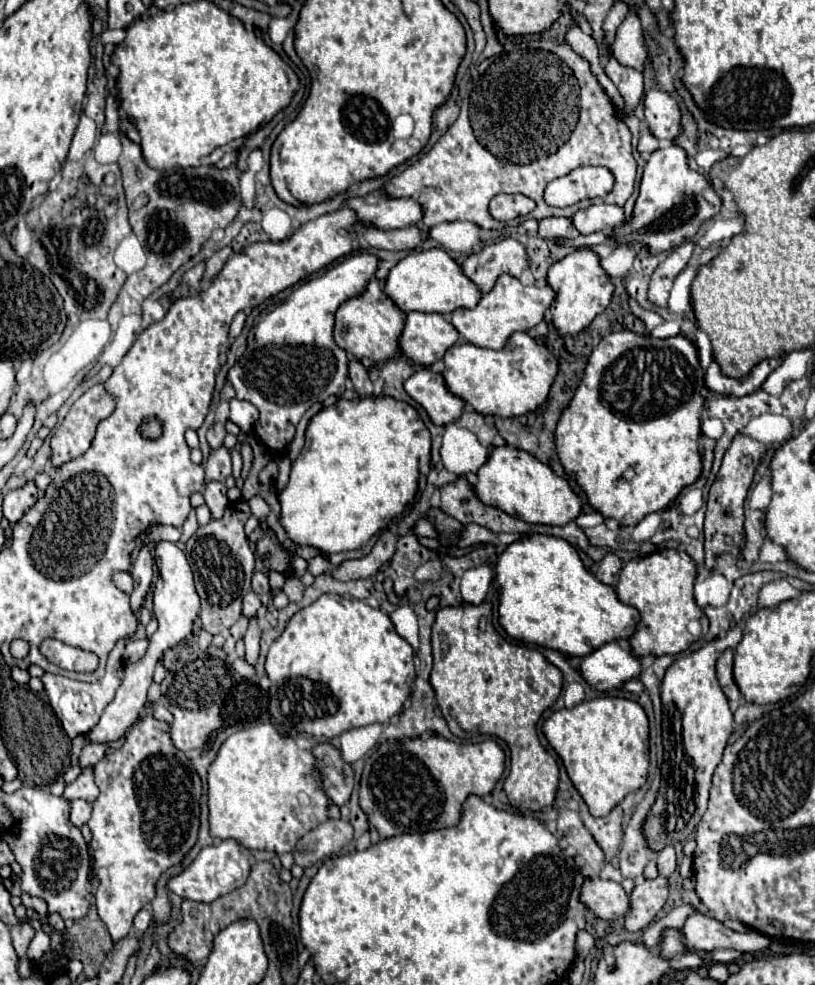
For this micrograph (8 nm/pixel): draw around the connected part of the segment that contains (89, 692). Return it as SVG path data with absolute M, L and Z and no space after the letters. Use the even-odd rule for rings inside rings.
M128 641L116 645L116 651L112 651L112 655L108 657L104 677L100 681L96 681L96 683L82 683L82 681L74 681L74 679L68 679L68 677L52 675L52 673L46 673L42 677L44 689L46 689L48 697L50 697L50 705L52 705L56 717L60 719L60 723L62 723L62 727L64 727L64 731L66 731L66 735L70 739L74 739L78 735L86 735L98 723L104 707L114 699L114 693L120 687L122 675L124 675L124 665L122 665L120 655L122 655L122 649L124 649L126 643Z

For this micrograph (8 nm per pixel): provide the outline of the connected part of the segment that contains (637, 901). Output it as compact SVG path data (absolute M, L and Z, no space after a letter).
M656 877L656 879L646 879L644 883L636 885L634 891L630 893L632 909L626 915L626 929L628 931L640 931L652 923L656 913L664 907L668 899L668 879L666 877Z

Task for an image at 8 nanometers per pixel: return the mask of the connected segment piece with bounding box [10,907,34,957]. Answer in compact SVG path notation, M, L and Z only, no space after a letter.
M16 907L16 917L20 919L20 923L10 927L12 943L14 943L14 949L16 949L18 957L24 957L26 949L28 949L28 943L34 937L34 929L32 929L30 923L26 923L26 909L24 907Z

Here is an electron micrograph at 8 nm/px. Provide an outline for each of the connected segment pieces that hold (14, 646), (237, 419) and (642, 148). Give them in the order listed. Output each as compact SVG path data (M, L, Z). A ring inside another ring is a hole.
M14 639L14 641L10 643L10 653L12 653L16 659L26 657L26 655L28 655L28 649L30 649L30 645L28 645L28 641L24 641L24 639Z
M232 399L230 401L230 417L232 423L236 423L244 433L248 433L254 423L258 421L258 409L248 403L248 401L240 401L240 399Z
M642 131L640 133L640 141L638 141L638 151L642 155L648 155L648 153L652 153L656 149L658 149L658 139L650 131Z

